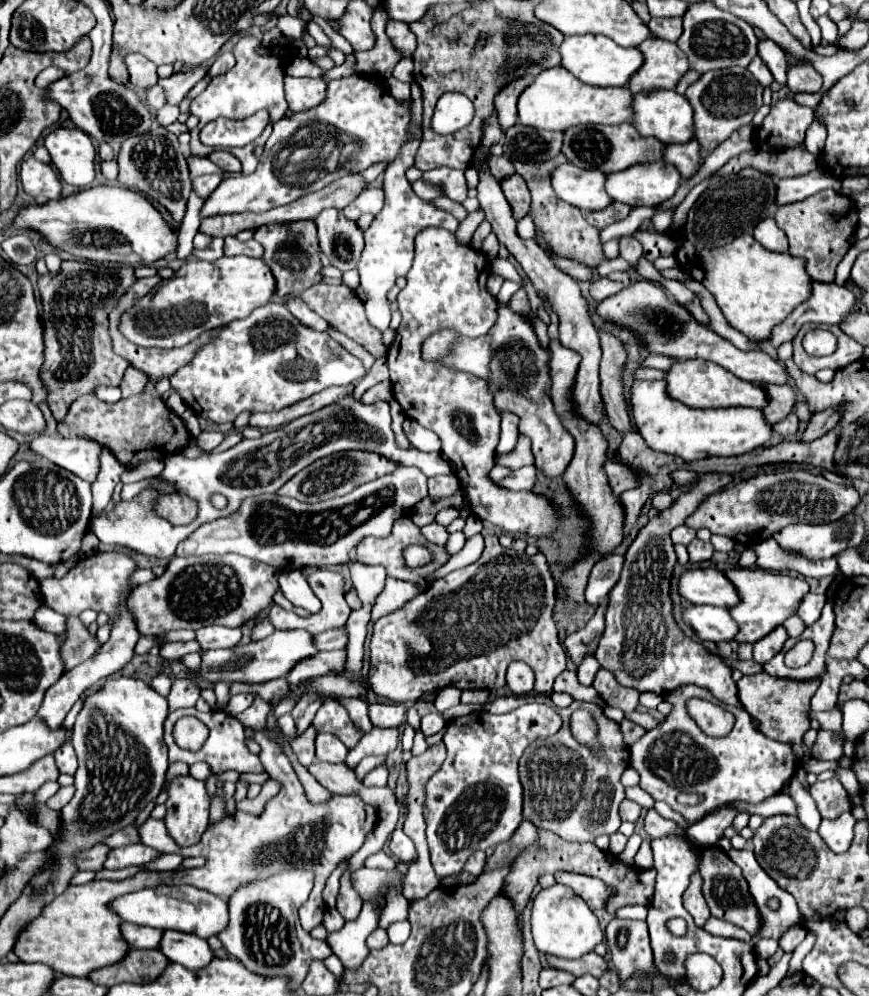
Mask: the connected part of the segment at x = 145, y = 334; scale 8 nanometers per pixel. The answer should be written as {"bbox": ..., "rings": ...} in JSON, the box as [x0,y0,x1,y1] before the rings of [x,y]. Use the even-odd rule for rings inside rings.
{"bbox":[120,256,274,348],"rings":[[[222,256],[214,262],[186,260],[172,278],[120,314],[120,332],[136,346],[178,348],[196,340],[202,332],[220,328],[236,318],[246,318],[254,308],[266,304],[274,292],[270,268],[248,256]]]}

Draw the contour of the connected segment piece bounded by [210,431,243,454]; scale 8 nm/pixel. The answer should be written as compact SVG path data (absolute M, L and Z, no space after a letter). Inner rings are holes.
M237 431L230 432L226 436L225 440L218 447L213 449L210 452L210 454L220 453L222 451L225 451L225 450L228 450L228 449L234 447L236 444L238 444L238 442L241 441L241 438L243 438L243 437Z

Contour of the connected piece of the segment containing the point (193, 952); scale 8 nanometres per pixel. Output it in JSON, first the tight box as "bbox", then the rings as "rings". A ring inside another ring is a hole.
{"bbox":[160,930,214,970],"rings":[[[164,930],[164,938],[160,940],[160,952],[170,962],[182,964],[188,970],[202,968],[214,958],[214,952],[204,938],[178,930]]]}

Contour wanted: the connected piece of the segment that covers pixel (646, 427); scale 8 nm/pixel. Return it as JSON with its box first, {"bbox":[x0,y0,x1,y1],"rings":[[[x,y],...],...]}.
{"bbox":[630,380,772,462],"rings":[[[634,380],[630,388],[630,406],[634,424],[640,436],[652,450],[680,456],[684,462],[694,462],[710,456],[740,456],[750,452],[772,436],[772,426],[756,408],[708,408],[696,410],[668,398],[666,382]]]}

